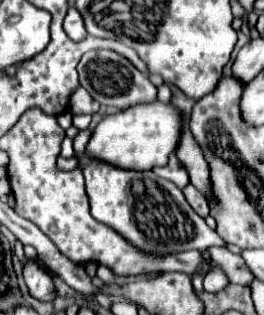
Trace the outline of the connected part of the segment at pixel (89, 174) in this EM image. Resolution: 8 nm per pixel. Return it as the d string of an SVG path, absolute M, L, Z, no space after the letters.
M90 129L78 131L74 137L74 155L80 161L80 169L86 179L86 195L90 199L90 213L94 219L116 229L138 249L150 251L154 255L226 247L226 241L214 229L210 229L198 213L194 213L182 191L172 185L172 181L156 177L154 171L128 171L86 155L90 135Z

